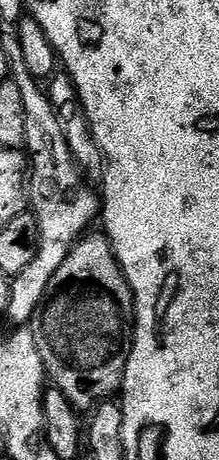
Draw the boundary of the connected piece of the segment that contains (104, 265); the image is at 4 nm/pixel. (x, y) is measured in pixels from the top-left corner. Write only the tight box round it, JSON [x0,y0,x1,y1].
[33,231,135,410]

